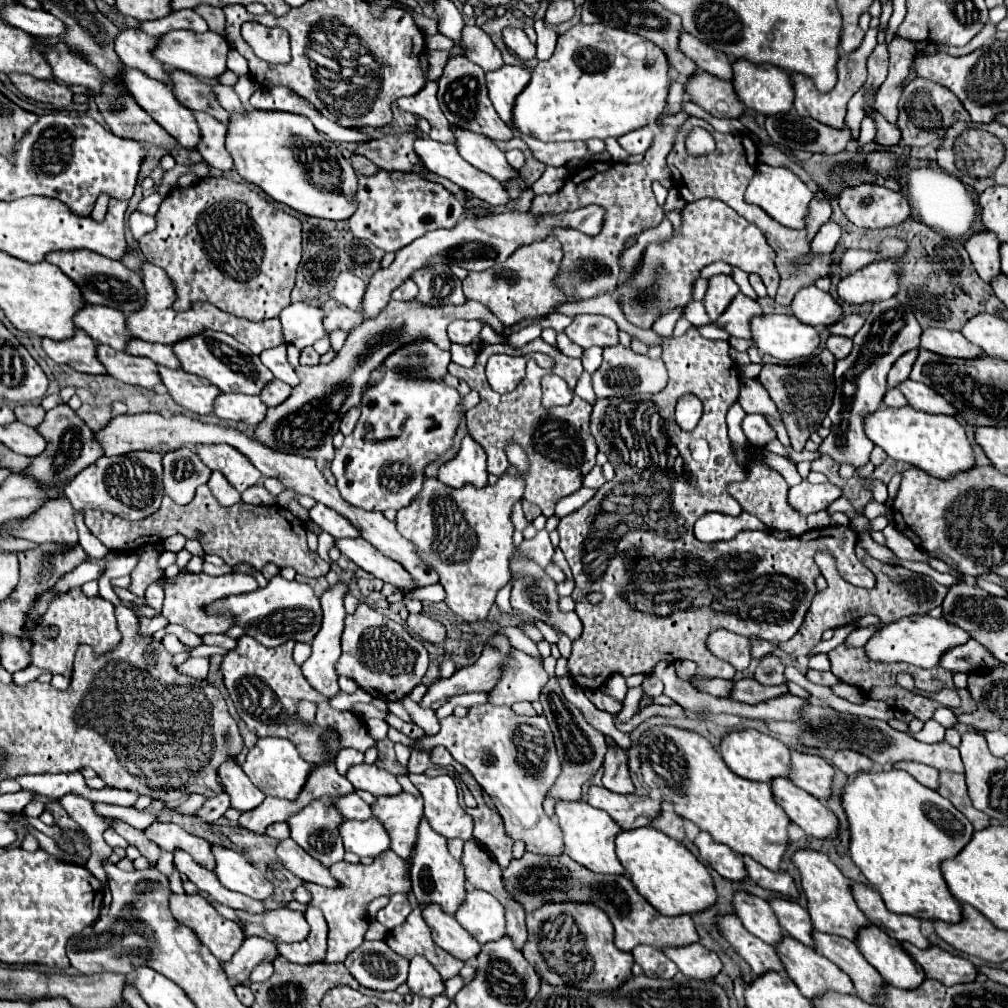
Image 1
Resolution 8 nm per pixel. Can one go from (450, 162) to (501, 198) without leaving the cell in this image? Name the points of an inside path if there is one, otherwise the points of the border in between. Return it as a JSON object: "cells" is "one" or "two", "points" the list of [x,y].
{"cells":"one","points":[[475,181]]}

